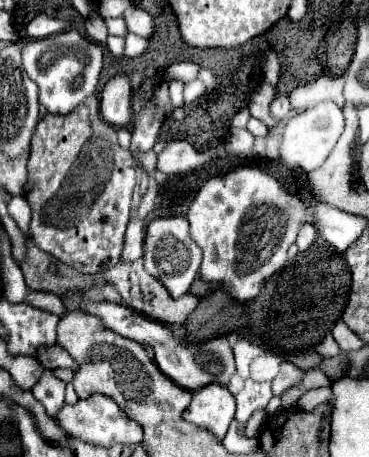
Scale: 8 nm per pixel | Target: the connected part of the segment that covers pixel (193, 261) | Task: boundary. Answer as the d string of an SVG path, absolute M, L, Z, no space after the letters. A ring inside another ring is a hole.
M174 216L174 218L160 218L150 222L146 228L146 252L144 252L144 266L148 274L158 278L168 292L178 298L190 290L190 284L194 282L198 268L200 268L200 248L196 242L192 242L188 220L184 216Z

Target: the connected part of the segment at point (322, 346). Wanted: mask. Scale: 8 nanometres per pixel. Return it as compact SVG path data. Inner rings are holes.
M326 334L324 340L316 346L316 352L320 356L336 356L340 352L340 346L336 346L336 340L332 338L332 334Z

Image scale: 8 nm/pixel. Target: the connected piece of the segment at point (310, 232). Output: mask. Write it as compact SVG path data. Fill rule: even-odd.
M304 224L304 226L300 226L300 230L298 230L298 238L296 238L296 246L298 246L298 250L300 252L304 252L313 245L316 241L317 233L314 226L310 226L310 224Z

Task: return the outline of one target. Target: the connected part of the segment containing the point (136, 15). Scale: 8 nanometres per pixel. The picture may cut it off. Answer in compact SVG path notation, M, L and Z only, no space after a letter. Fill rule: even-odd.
M130 6L124 12L124 20L128 24L128 30L134 32L134 34L140 34L140 36L146 36L146 38L150 38L154 34L154 18L140 8Z

